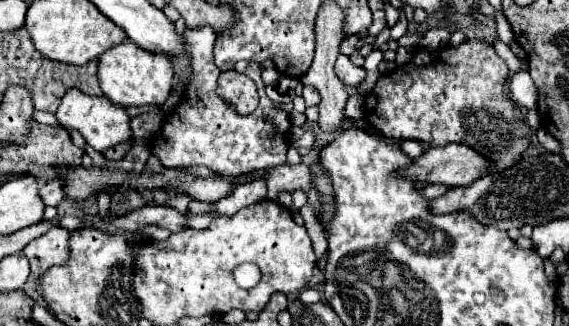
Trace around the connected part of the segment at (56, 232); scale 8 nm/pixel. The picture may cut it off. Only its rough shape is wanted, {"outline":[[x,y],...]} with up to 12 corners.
{"outline":[[55,227],[25,245],[31,277],[67,261],[69,231]]}

